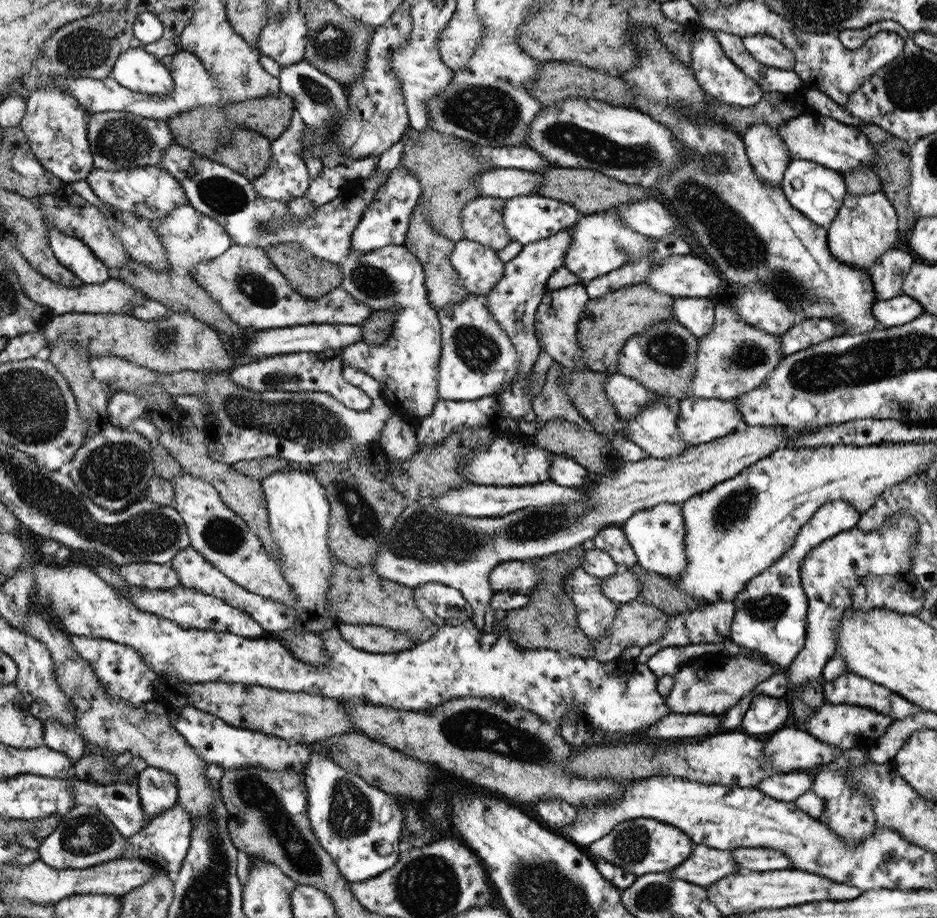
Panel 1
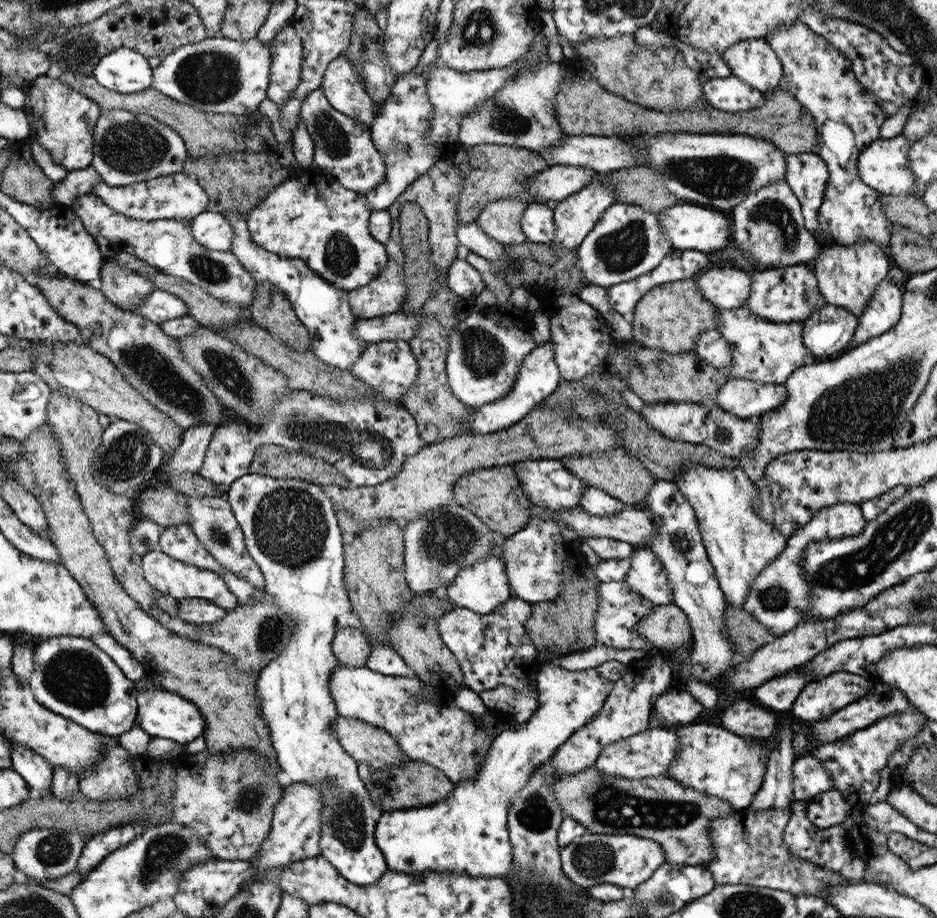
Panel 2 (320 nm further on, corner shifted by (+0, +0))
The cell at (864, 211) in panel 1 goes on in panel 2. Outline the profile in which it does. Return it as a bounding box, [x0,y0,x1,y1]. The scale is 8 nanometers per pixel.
[810,240,893,317]

